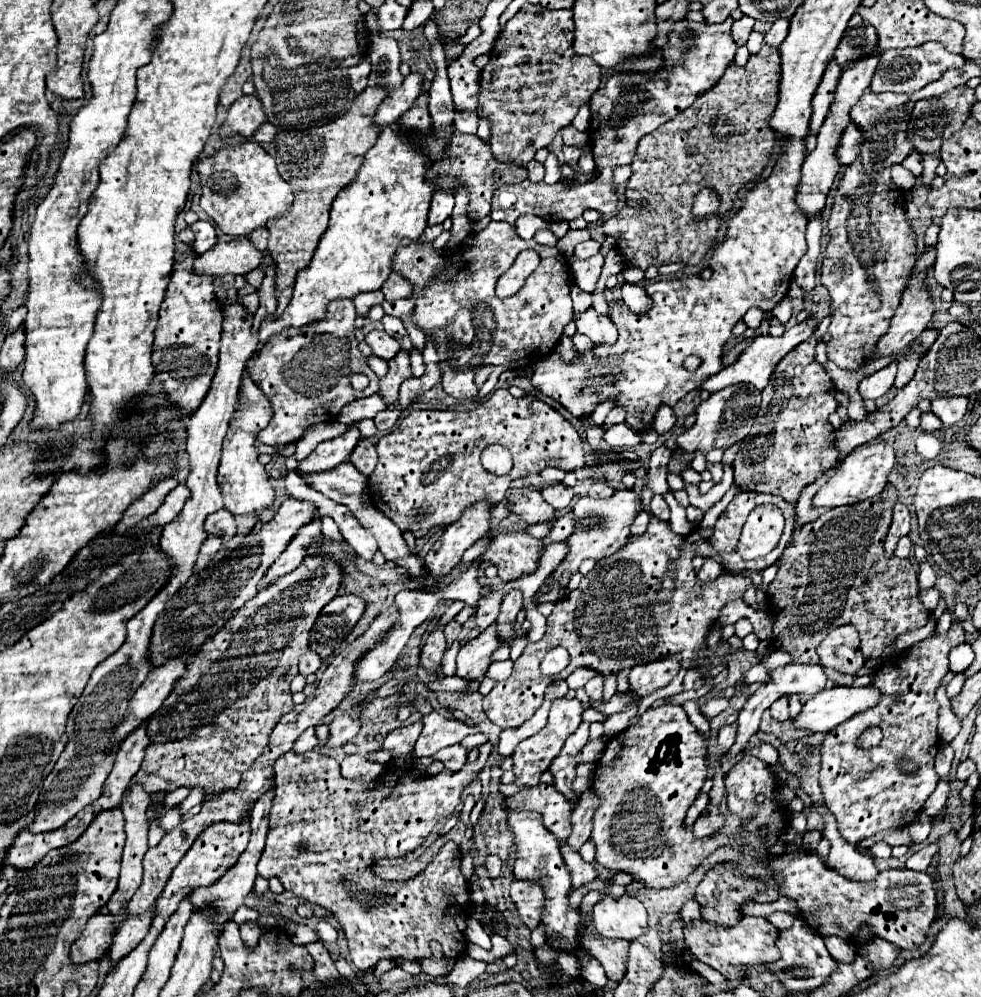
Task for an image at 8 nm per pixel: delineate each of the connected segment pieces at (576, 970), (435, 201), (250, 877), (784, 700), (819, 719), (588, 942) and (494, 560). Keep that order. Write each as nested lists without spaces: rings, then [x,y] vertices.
[[[560,951],[558,953],[558,965],[560,965],[562,973],[568,975],[570,979],[578,979],[580,977],[580,961],[574,955]]]
[[[436,191],[430,203],[430,211],[428,211],[428,225],[444,223],[452,215],[452,209],[454,209],[454,195]]]
[[[274,791],[262,795],[254,809],[252,809],[252,817],[250,817],[250,825],[252,825],[252,837],[250,837],[250,843],[246,847],[246,851],[240,855],[238,863],[228,869],[228,873],[214,885],[210,887],[198,887],[192,895],[190,895],[190,903],[194,907],[194,911],[214,911],[214,923],[218,927],[222,927],[226,921],[232,919],[234,911],[244,903],[246,895],[252,891],[254,887],[254,879],[256,879],[256,865],[260,861],[260,855],[264,851],[264,839],[266,839],[266,833],[268,833],[268,813],[270,813],[270,807],[272,807],[272,797],[274,797]]]
[[[780,697],[778,701],[774,701],[770,707],[770,713],[774,719],[786,721],[788,719],[788,697]]]
[[[874,687],[824,689],[802,705],[802,711],[792,719],[792,727],[810,733],[826,733],[852,715],[874,707],[880,699],[882,693]]]
[[[594,891],[586,895],[580,903],[579,909],[584,919],[584,933],[582,933],[582,947],[600,961],[604,967],[608,979],[620,981],[626,971],[626,961],[628,961],[628,941],[610,941],[602,937],[592,921],[592,907],[602,899],[602,891]]]
[[[508,531],[492,539],[484,551],[484,559],[498,567],[502,583],[520,579],[536,571],[544,551],[542,539],[528,535],[526,531]]]

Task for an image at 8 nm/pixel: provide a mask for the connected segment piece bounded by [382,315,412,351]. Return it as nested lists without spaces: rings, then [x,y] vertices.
[[[384,315],[382,317],[382,325],[384,325],[384,331],[386,333],[392,333],[392,337],[398,339],[398,343],[402,345],[404,351],[410,351],[412,349],[412,341],[410,341],[410,337],[408,337],[408,333],[406,333],[406,329],[404,329],[404,325],[402,325],[400,319],[390,317],[390,315]]]

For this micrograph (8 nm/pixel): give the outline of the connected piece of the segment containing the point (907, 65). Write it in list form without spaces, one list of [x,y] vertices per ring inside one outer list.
[[[924,43],[920,47],[906,47],[906,49],[888,49],[880,55],[880,65],[878,71],[872,79],[872,91],[882,93],[882,91],[892,91],[892,93],[914,93],[926,87],[928,83],[940,79],[948,69],[962,67],[964,57],[946,51],[940,43]]]

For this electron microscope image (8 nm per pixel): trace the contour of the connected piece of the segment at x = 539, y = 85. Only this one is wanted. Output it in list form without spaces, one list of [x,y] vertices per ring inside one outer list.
[[[524,3],[522,9],[506,23],[506,29],[490,51],[490,61],[480,75],[480,111],[492,121],[492,153],[500,163],[518,163],[526,167],[538,149],[548,147],[562,127],[568,127],[578,109],[590,101],[592,93],[600,87],[602,67],[588,57],[572,51],[572,11],[550,11],[540,5]]]

